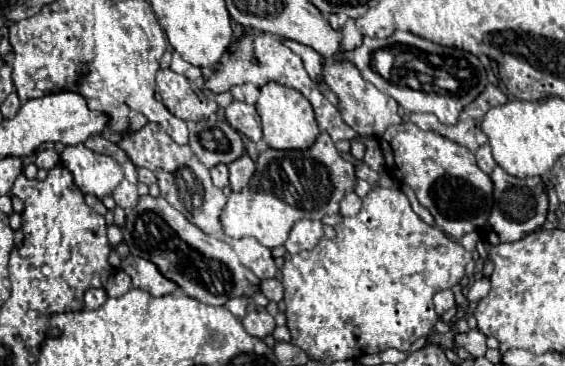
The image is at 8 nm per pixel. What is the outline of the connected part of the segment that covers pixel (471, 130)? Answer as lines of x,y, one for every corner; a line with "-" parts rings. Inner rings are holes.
487,85
485,91
471,103
463,109
461,117
459,117
459,123
457,125
443,125
439,123
435,117
431,115
411,115
411,121
417,123
421,129
429,131
433,129
435,133
471,149
471,151
477,151
481,145
487,143
487,135
483,133
481,129
481,121
483,121
483,115
495,107
495,105
503,105
505,103
505,93
495,87
495,85

